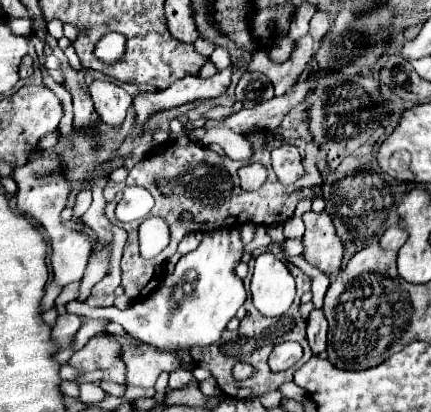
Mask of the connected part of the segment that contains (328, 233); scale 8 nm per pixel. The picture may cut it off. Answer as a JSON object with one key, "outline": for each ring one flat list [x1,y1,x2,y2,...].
{"outline":[[308,211,302,215,306,233,304,233,304,259,318,267,328,277,340,269,342,263,342,241,336,237,332,217,322,211]]}

